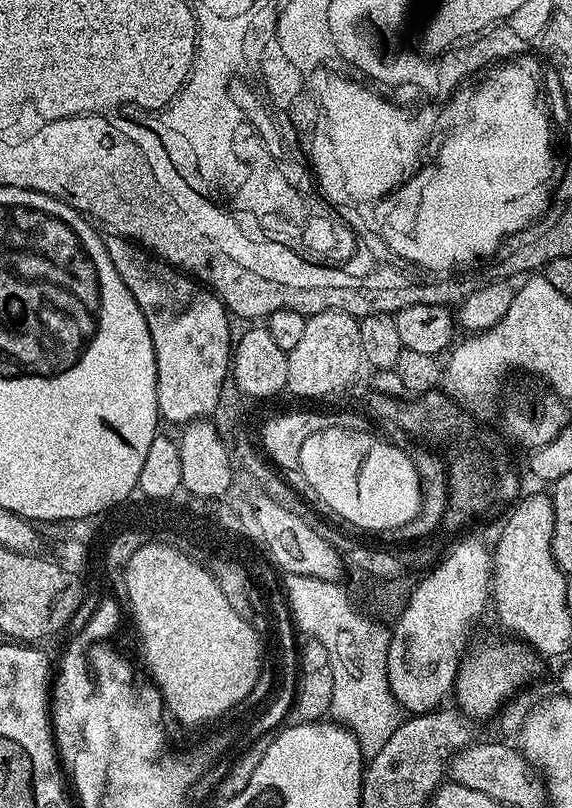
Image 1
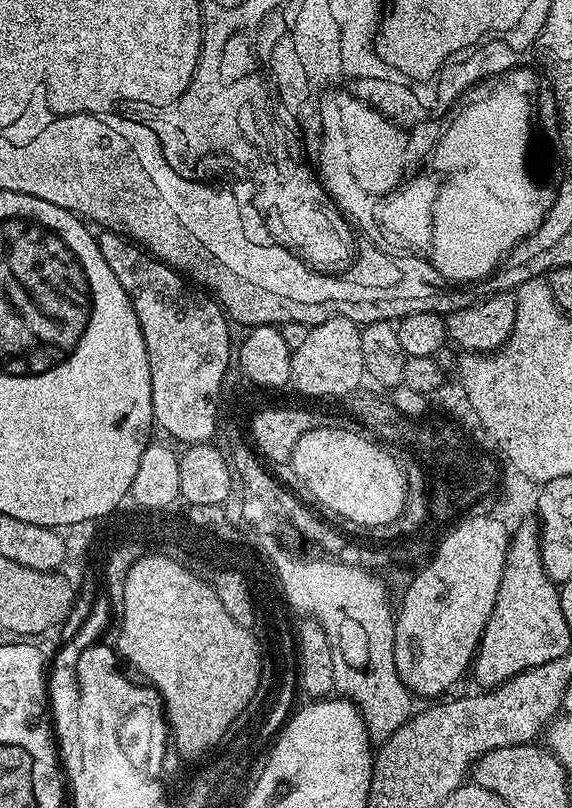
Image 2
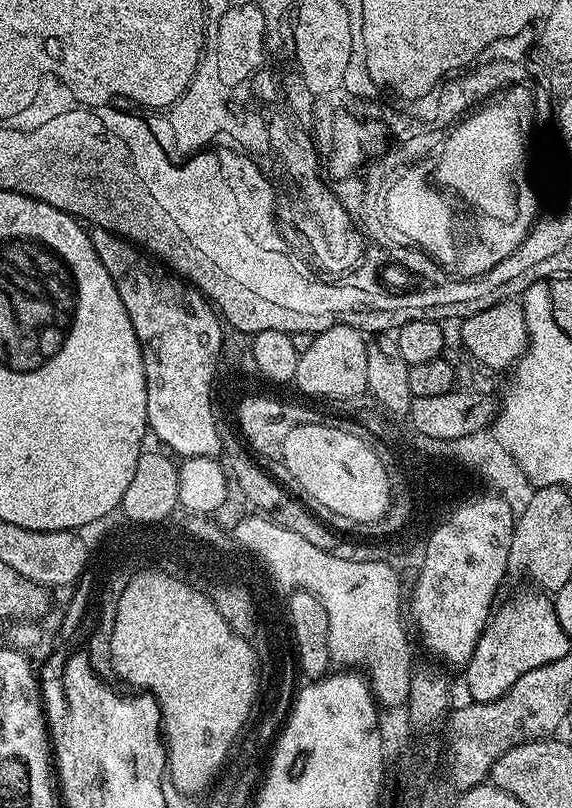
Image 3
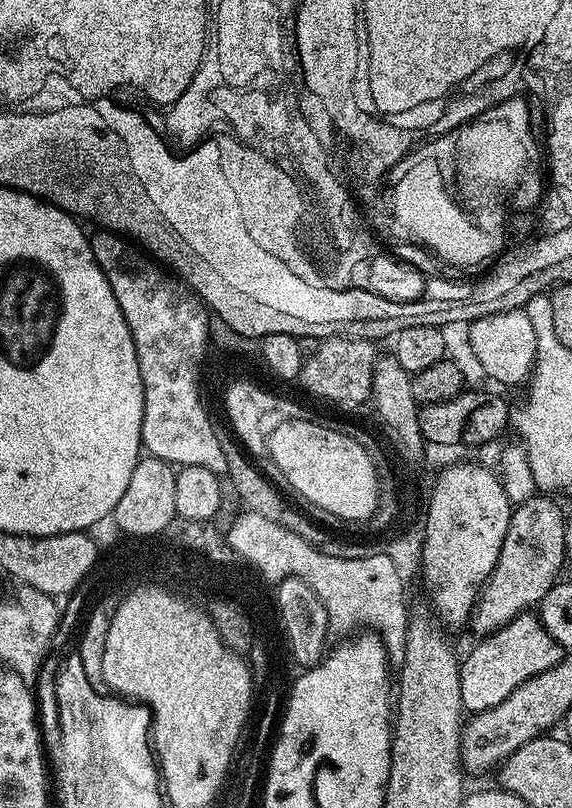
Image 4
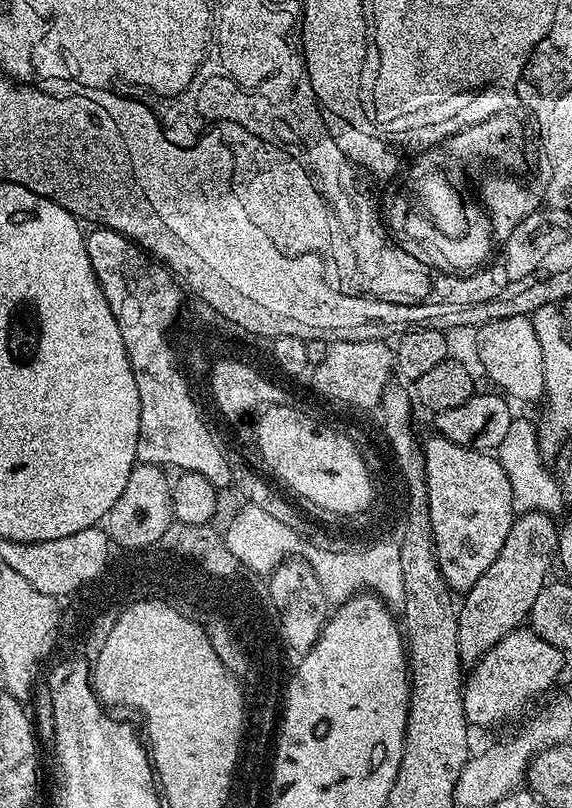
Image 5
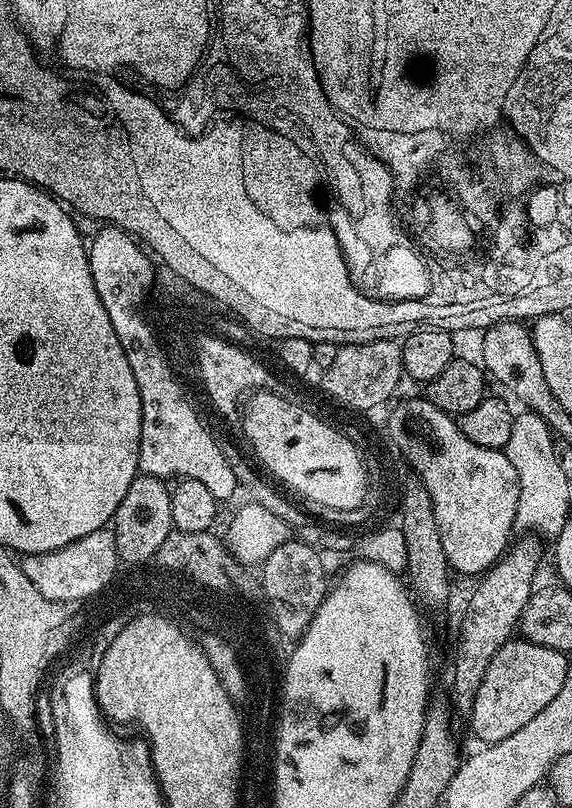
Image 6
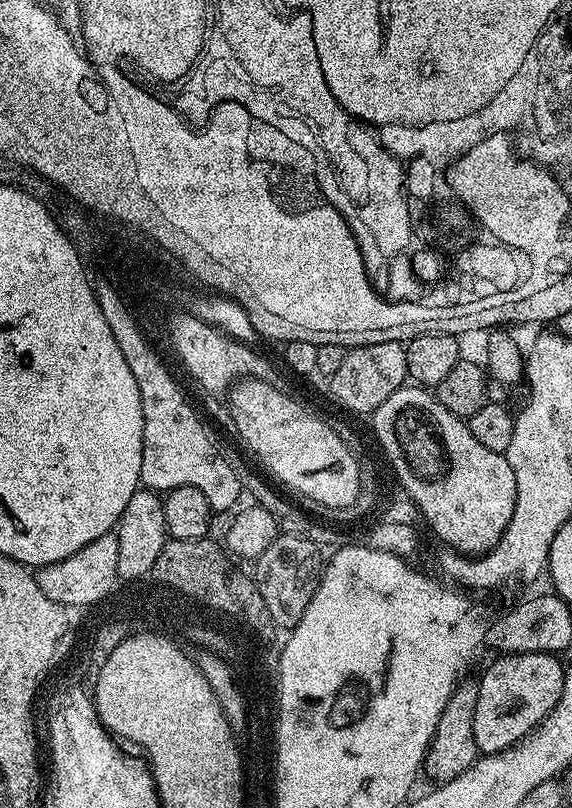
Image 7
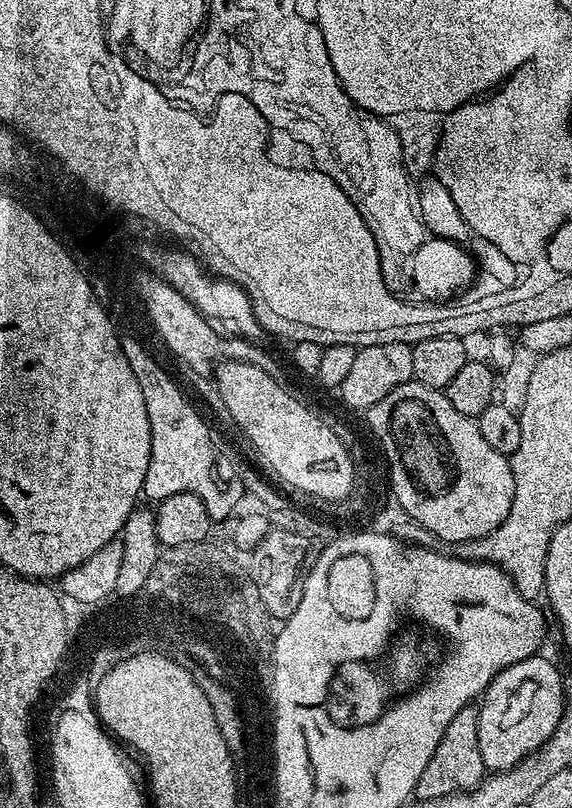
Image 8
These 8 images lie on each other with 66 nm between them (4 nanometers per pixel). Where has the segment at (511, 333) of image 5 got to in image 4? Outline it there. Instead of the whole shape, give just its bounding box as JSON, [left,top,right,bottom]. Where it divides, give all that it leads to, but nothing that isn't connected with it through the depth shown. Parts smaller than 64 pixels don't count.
[467,308,536,385]

